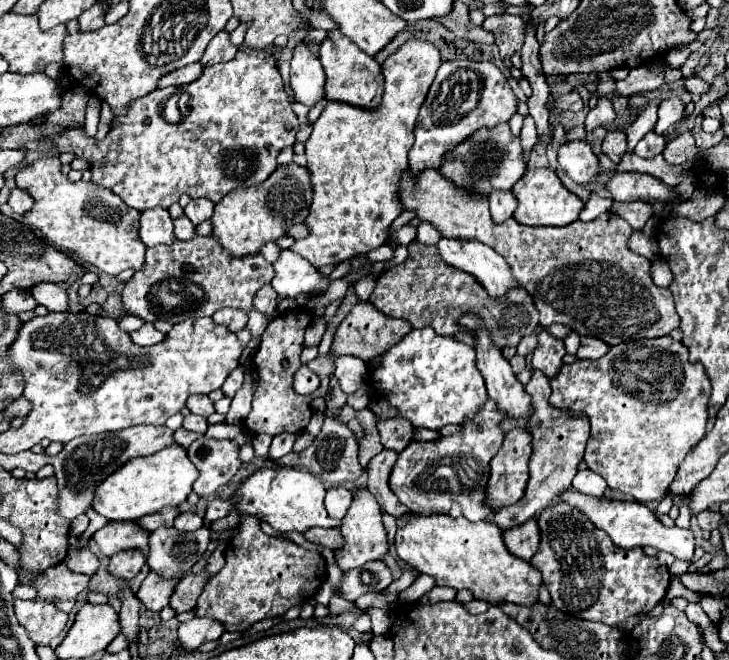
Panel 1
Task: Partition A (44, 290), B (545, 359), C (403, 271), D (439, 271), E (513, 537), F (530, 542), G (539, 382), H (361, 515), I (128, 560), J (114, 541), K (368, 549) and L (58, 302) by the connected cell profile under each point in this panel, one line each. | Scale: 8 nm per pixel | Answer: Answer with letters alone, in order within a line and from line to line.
A L
B
C D
E F
G
H K
I
J

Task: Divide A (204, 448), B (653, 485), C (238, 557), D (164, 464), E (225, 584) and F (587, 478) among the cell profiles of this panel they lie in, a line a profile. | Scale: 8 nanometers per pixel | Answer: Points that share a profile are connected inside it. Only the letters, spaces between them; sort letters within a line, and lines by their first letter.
A
B
C E
D
F

